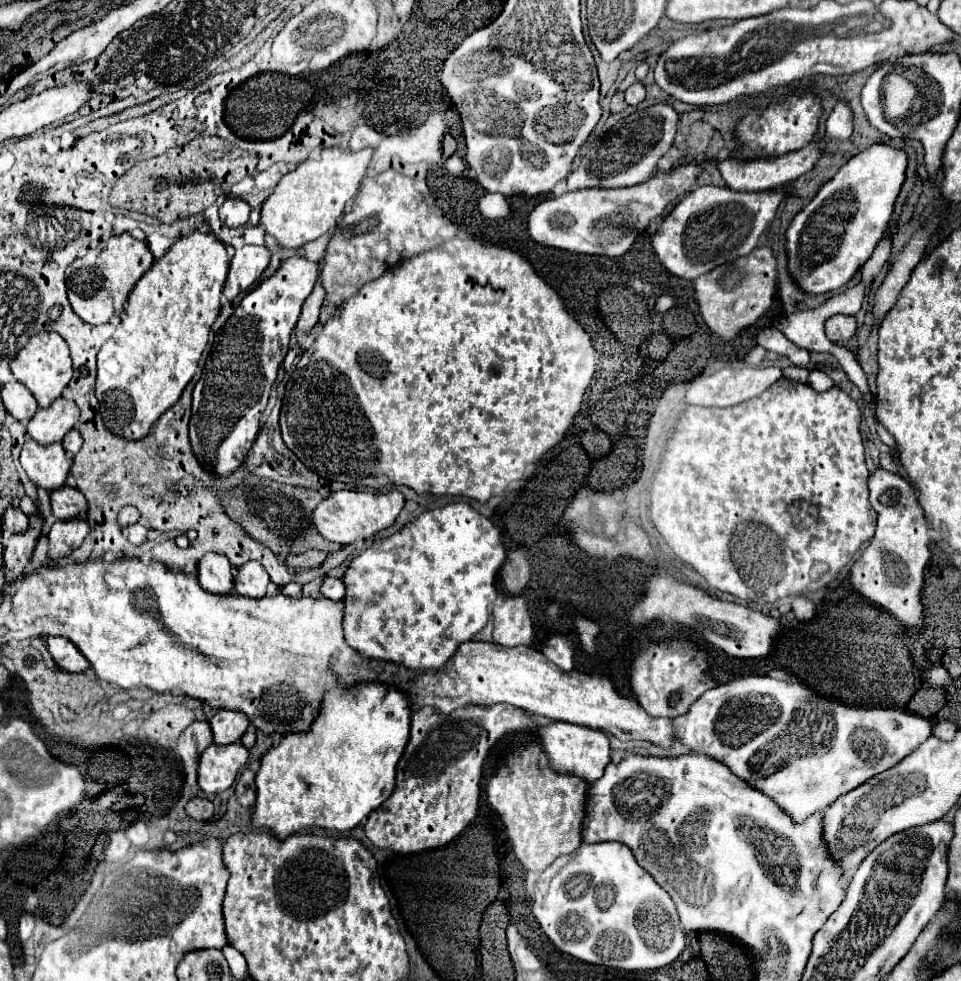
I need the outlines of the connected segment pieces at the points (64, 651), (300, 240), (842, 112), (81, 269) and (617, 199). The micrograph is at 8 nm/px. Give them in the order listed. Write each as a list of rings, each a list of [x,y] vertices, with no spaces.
[[[48,636],[46,648],[52,654],[56,666],[64,672],[80,674],[90,668],[90,664],[86,664],[86,658],[76,650],[76,646],[70,640],[64,640],[62,636]]]
[[[340,146],[324,148],[320,160],[304,160],[298,168],[286,174],[268,200],[262,206],[262,218],[266,232],[272,234],[286,248],[300,248],[310,240],[326,234],[336,226],[338,218],[344,214],[346,204],[358,194],[362,178],[372,160],[374,148],[364,148],[360,152],[342,150]]]
[[[838,100],[826,120],[826,136],[832,140],[848,140],[852,134],[852,108],[846,100]]]
[[[128,232],[112,236],[110,240],[100,242],[96,248],[88,248],[86,256],[76,258],[66,268],[66,288],[72,310],[88,324],[108,322],[114,314],[120,314],[124,310],[130,290],[140,280],[140,276],[152,266],[152,262],[154,256],[148,246],[132,238]]]
[[[682,164],[672,172],[656,172],[648,182],[630,188],[586,188],[576,192],[566,192],[558,198],[548,198],[540,202],[528,216],[530,238],[548,248],[594,254],[594,256],[614,256],[622,248],[628,250],[634,242],[636,232],[644,230],[650,220],[660,216],[664,208],[678,196],[686,194],[696,182],[700,166]]]

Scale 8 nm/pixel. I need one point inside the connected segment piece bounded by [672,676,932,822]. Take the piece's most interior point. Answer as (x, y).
(803, 751)

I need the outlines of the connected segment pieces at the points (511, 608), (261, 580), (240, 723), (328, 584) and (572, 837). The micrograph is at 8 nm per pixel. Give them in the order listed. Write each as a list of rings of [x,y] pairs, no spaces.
[[[500,596],[494,604],[494,642],[502,646],[518,646],[534,642],[530,612],[522,596]]]
[[[250,562],[242,564],[242,568],[236,568],[234,572],[234,592],[250,598],[262,598],[266,594],[266,586],[270,584],[270,576],[264,570],[262,564]]]
[[[218,710],[216,716],[212,716],[210,726],[214,732],[214,744],[232,744],[236,740],[216,740],[216,738],[242,738],[246,732],[250,720],[246,714],[236,710]]]
[[[326,578],[320,590],[322,590],[322,596],[330,600],[342,600],[342,596],[346,594],[346,588],[340,578]]]
[[[538,742],[512,750],[506,766],[490,778],[486,786],[488,804],[500,816],[512,850],[526,870],[542,872],[558,856],[572,854],[582,844],[588,786],[590,784],[580,776],[552,770]]]

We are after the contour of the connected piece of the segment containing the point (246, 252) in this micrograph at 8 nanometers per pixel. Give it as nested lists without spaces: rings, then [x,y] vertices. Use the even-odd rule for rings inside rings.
[[[266,246],[236,248],[230,260],[230,270],[222,294],[232,302],[240,292],[246,292],[260,278],[268,262],[270,262],[270,252]]]

